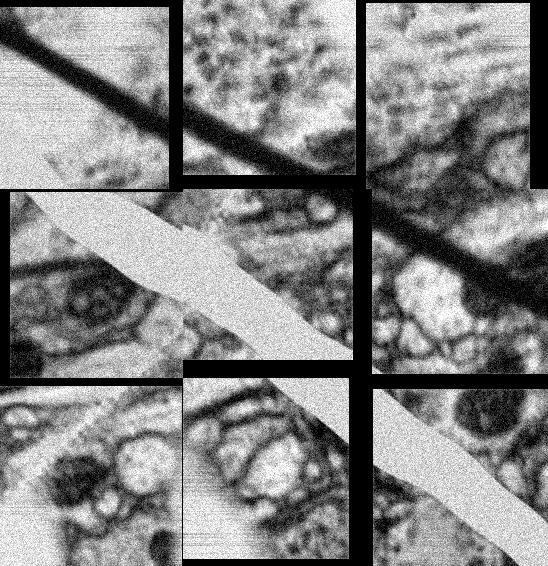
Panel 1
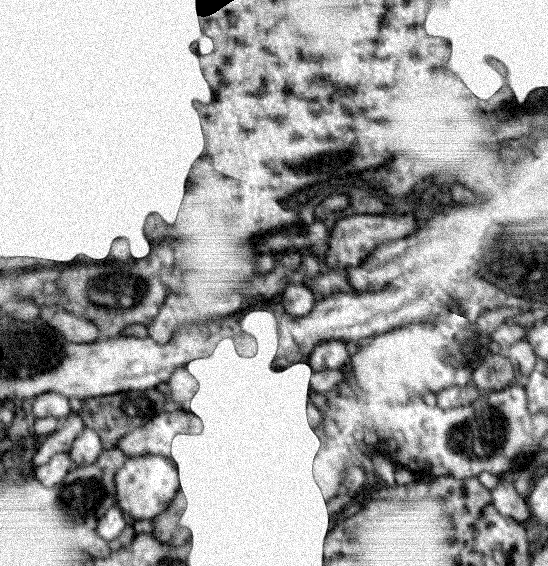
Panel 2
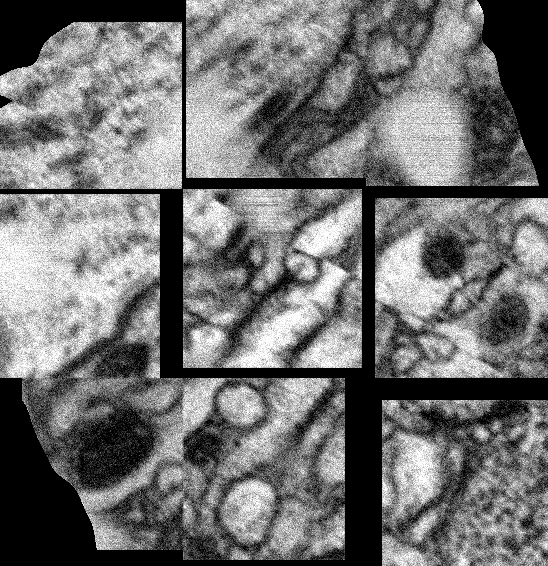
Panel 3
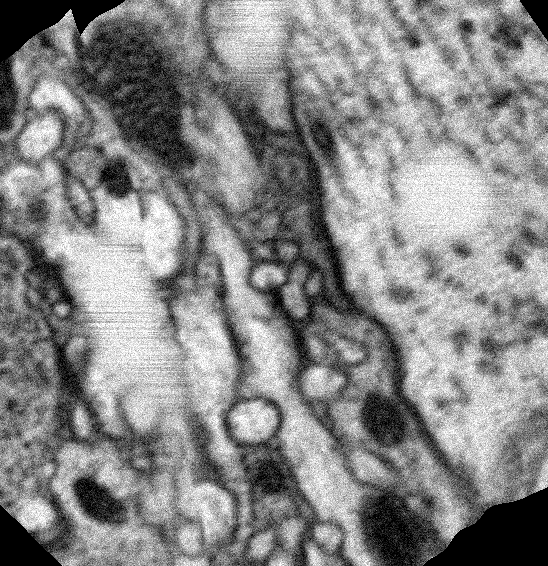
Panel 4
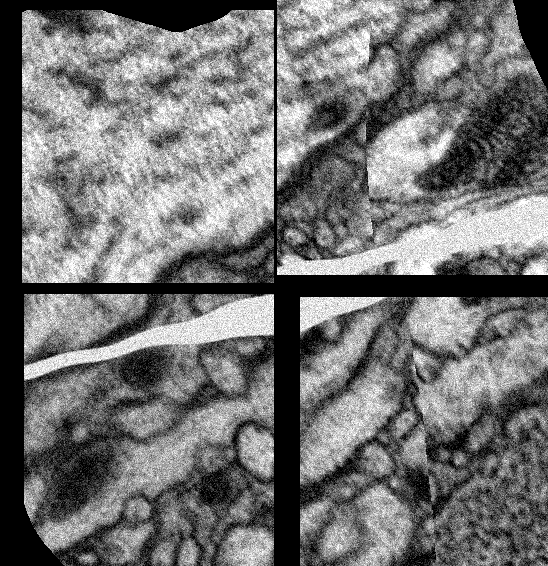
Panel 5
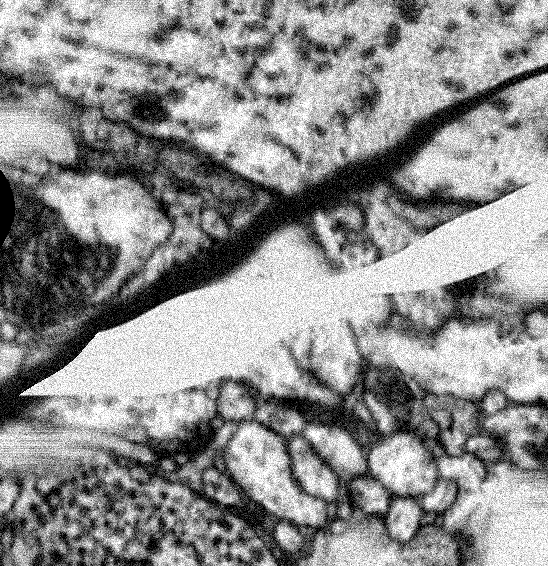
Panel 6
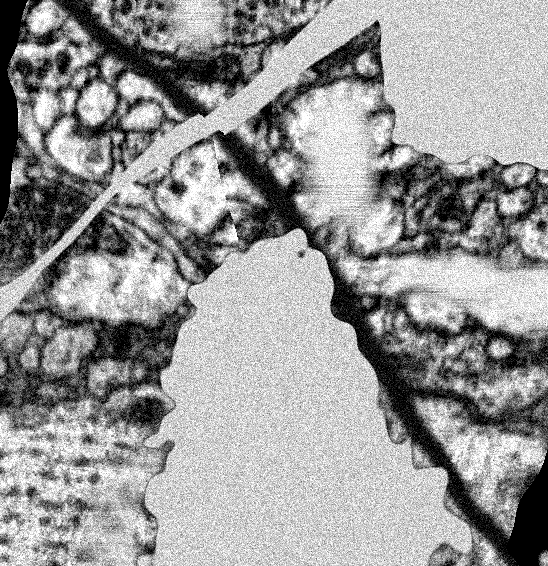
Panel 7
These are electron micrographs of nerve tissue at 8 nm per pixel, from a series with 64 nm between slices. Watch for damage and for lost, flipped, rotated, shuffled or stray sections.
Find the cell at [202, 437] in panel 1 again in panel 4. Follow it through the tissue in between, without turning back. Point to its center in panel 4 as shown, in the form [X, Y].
[168, 449]

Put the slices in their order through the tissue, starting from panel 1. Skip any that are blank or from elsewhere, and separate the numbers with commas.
1, 2, 3, 4, 5, 6, 7

